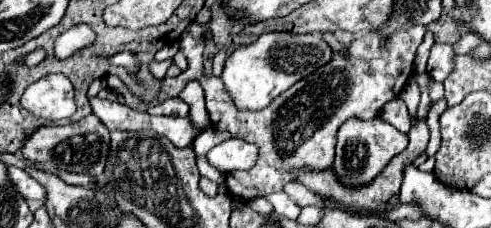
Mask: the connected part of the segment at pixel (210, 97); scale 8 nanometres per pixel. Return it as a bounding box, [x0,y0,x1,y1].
[156,22,426,200]

